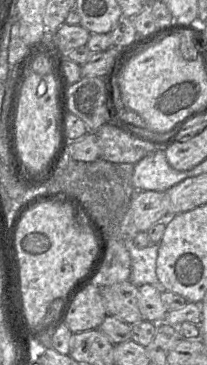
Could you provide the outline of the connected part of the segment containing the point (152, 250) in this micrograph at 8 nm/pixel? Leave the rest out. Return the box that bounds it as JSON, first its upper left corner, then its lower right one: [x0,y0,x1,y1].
[125,240,168,292]

